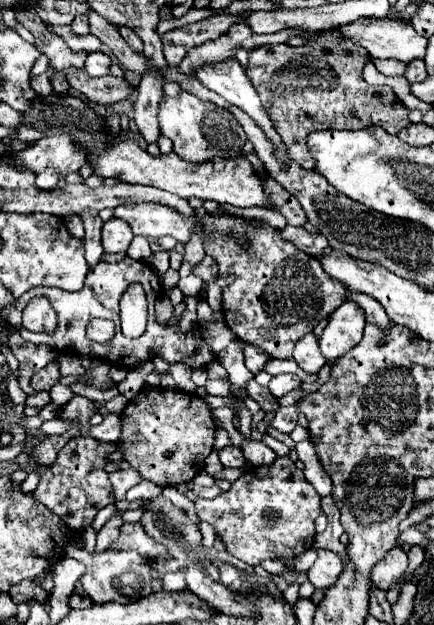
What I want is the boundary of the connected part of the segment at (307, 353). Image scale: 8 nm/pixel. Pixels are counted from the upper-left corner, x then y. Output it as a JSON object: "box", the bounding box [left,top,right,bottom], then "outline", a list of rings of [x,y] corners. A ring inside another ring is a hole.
{"box":[293,332,325,372],"outline":[[[309,332],[307,336],[303,336],[293,352],[293,360],[305,370],[305,372],[319,372],[325,366],[325,358],[321,356],[319,350],[319,338]]]}

